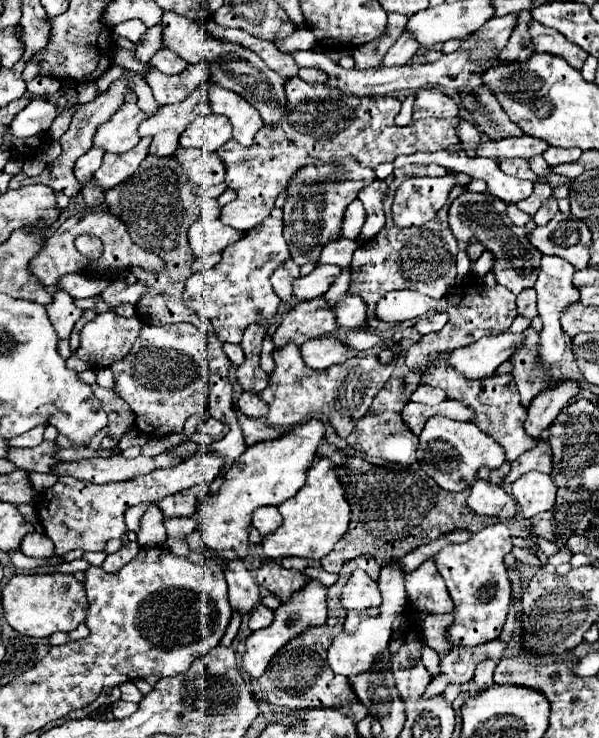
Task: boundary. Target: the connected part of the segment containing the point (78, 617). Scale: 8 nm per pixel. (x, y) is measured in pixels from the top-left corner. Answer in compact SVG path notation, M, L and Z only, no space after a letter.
M14 575L2 589L2 607L8 625L28 637L50 637L56 631L72 631L84 621L84 585L72 575Z

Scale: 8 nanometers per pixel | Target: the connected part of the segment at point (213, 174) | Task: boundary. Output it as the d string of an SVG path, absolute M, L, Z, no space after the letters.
M178 147L172 155L186 171L186 177L196 185L218 185L224 181L224 163L216 153L208 153L204 149L184 149Z

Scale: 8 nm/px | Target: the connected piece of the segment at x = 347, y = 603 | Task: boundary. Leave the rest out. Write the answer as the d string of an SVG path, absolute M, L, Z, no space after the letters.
M356 569L342 589L340 603L344 609L368 609L382 603L376 581L372 581L362 569Z

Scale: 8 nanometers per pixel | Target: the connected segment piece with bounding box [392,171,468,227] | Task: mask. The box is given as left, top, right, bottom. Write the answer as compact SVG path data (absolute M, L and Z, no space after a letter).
M448 171L444 177L410 177L394 195L392 219L400 227L420 227L428 223L448 201L454 185L468 185L468 175Z

